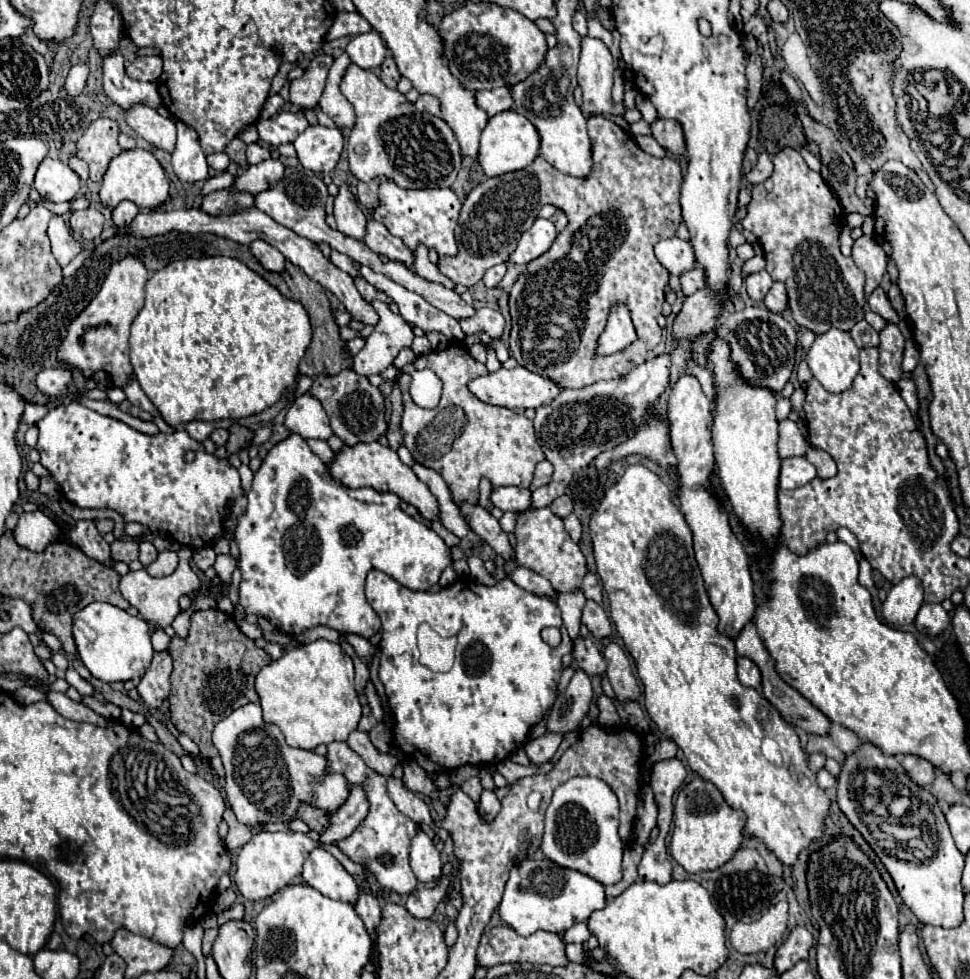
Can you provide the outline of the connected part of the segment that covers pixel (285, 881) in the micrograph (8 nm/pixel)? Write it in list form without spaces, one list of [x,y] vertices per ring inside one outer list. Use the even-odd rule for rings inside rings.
[[[259,831],[251,837],[249,843],[243,845],[239,857],[237,857],[237,871],[235,871],[235,885],[237,891],[249,899],[267,899],[275,891],[279,891],[285,885],[291,885],[297,877],[301,877],[303,871],[303,861],[307,855],[317,847],[313,839],[309,839],[305,833],[295,833],[295,831],[281,831],[281,833],[267,833]]]

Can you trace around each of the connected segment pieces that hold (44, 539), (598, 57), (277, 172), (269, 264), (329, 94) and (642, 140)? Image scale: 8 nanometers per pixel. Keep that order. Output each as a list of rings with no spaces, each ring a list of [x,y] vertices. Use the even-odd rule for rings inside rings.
[[[43,511],[21,513],[15,527],[17,543],[31,551],[43,551],[49,543],[53,543],[53,539],[57,539],[57,533],[57,525]]]
[[[583,37],[581,43],[581,61],[579,61],[579,87],[583,89],[583,113],[611,113],[615,117],[623,117],[625,107],[617,105],[611,99],[615,63],[601,39]]]
[[[267,159],[265,163],[257,163],[247,167],[245,173],[241,173],[233,185],[231,191],[243,191],[243,193],[251,193],[253,197],[259,195],[261,191],[273,187],[281,177],[283,177],[283,163],[277,159]]]
[[[257,239],[257,241],[253,241],[249,247],[251,247],[253,255],[257,257],[257,261],[259,261],[267,271],[271,271],[271,273],[283,273],[283,271],[285,271],[285,257],[283,257],[273,245]]]
[[[347,53],[339,55],[333,63],[333,67],[329,69],[329,77],[327,77],[327,85],[323,91],[323,97],[319,101],[319,109],[329,115],[337,127],[353,127],[355,125],[355,113],[351,109],[351,103],[345,99],[345,95],[339,91],[339,83],[343,79],[343,71],[345,67],[349,67],[351,59]]]
[[[637,137],[637,145],[645,151],[645,153],[649,153],[649,155],[653,155],[653,157],[663,157],[665,155],[665,149],[653,139],[653,137]]]

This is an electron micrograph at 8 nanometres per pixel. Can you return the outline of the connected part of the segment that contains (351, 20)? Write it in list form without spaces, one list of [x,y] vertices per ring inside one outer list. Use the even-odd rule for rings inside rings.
[[[339,13],[337,19],[335,19],[335,23],[331,25],[329,33],[325,35],[325,39],[333,41],[333,39],[339,39],[339,37],[345,37],[345,35],[369,33],[369,31],[373,31],[373,27],[359,13]]]

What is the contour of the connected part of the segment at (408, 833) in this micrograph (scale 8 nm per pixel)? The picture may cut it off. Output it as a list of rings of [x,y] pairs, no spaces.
[[[329,743],[327,745],[327,767],[325,773],[341,773],[347,779],[347,787],[361,787],[365,791],[365,797],[369,801],[369,811],[365,815],[365,819],[355,827],[355,831],[337,841],[337,847],[353,861],[353,863],[365,863],[367,871],[371,871],[375,875],[375,879],[379,881],[381,887],[397,893],[397,895],[409,895],[415,885],[417,879],[411,871],[409,865],[409,845],[411,839],[419,833],[419,823],[411,821],[407,815],[403,815],[395,803],[391,801],[391,797],[387,795],[387,777],[379,775],[377,771],[373,771],[371,767],[367,767],[363,763],[363,759],[347,745],[347,743]]]

